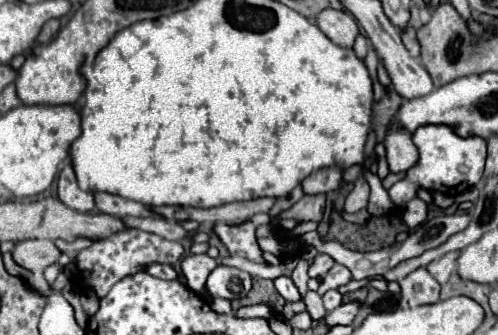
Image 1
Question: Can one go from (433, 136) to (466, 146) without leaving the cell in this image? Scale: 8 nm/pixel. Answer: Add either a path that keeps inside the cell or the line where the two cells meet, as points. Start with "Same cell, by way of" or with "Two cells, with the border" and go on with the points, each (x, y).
Same cell, by way of (450, 140)

